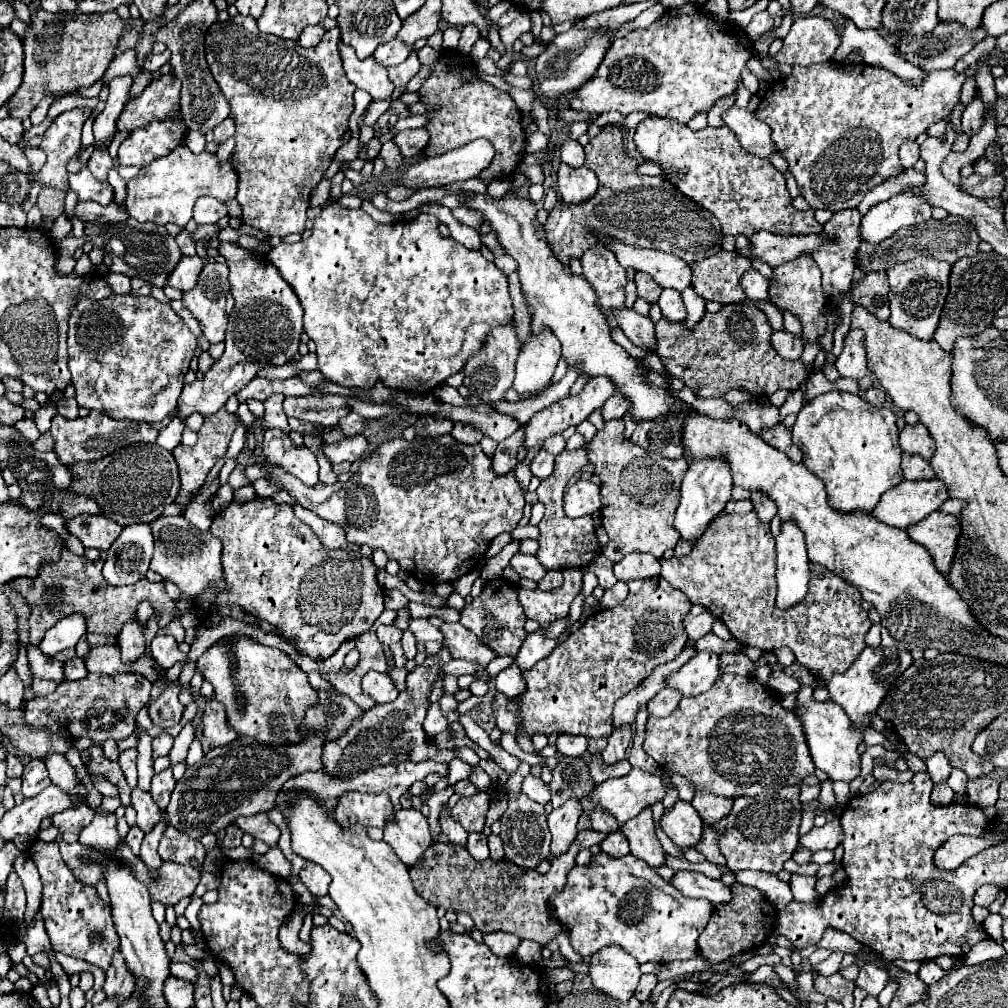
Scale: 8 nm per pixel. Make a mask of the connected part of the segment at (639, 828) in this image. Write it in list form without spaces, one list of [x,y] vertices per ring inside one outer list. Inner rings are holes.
[[[644,809],[640,815],[626,821],[622,825],[622,833],[628,837],[634,857],[644,859],[654,869],[664,865],[666,853],[654,833],[654,819],[650,809]]]

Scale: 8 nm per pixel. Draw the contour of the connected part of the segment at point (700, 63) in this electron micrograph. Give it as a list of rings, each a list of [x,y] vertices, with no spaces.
[[[682,5],[676,9],[668,9],[650,27],[634,29],[626,37],[616,39],[594,77],[574,89],[574,97],[568,99],[568,107],[574,111],[590,111],[598,115],[610,109],[620,111],[622,115],[646,111],[650,115],[688,123],[694,115],[710,111],[710,107],[720,97],[736,91],[734,81],[740,79],[740,71],[746,67],[746,61],[754,55],[750,43],[750,37],[738,25],[728,21],[718,23],[710,19],[706,13],[702,13],[698,5]]]

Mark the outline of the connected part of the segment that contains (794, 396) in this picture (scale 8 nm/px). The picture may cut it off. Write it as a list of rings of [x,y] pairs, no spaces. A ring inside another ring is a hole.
[[[807,380],[802,383],[802,387],[799,387],[798,390],[791,392],[785,403],[779,408],[778,423],[782,423],[786,416],[797,414],[801,410],[803,406],[802,397],[806,391],[806,383]]]

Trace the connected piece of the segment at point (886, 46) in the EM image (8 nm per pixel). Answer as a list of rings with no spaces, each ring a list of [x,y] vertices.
[[[848,21],[840,27],[840,47],[834,53],[836,61],[844,61],[852,51],[858,51],[866,65],[888,69],[902,79],[912,79],[914,83],[922,81],[924,71],[900,59],[894,45],[890,45],[884,37],[880,37],[878,31],[874,29],[862,31],[852,21]]]

